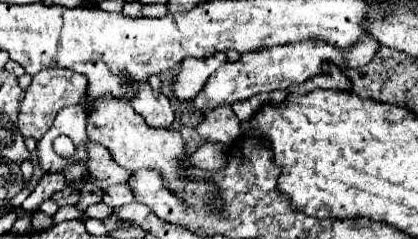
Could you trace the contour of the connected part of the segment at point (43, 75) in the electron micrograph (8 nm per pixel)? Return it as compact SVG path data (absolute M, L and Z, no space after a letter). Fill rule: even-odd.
M62 67L44 69L44 71L36 73L30 87L26 89L24 99L20 99L18 123L20 123L22 135L34 137L36 141L42 139L44 131L48 131L48 127L52 127L52 119L58 115L60 109L72 105L72 101L82 101L86 87L88 87L88 81L86 81L84 75L78 75L76 71L68 71L68 69L62 69Z

